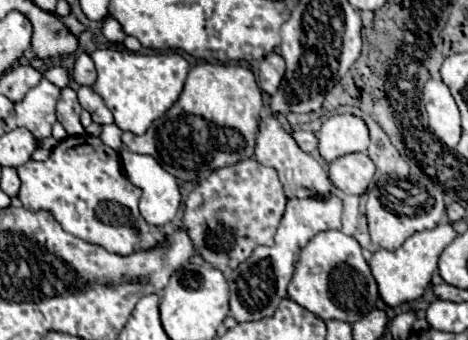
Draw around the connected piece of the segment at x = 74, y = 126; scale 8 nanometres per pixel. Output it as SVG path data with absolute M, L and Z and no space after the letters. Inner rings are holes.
M62 88L62 94L56 106L56 114L58 114L58 122L64 126L68 136L86 134L80 124L80 112L82 112L82 106L76 98L76 92L72 88Z

